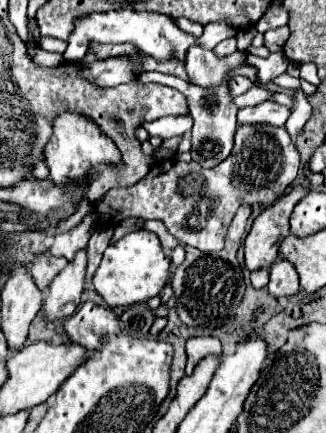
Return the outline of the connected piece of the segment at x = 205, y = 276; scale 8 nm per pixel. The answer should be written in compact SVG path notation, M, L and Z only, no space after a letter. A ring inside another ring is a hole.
M242 205L228 227L224 249L218 253L200 253L198 249L186 247L186 261L176 267L174 277L170 281L176 295L176 311L184 325L202 327L202 329L218 329L234 317L246 293L246 283L244 283L242 267L236 259L236 253L242 245L248 217L250 217L250 207Z

